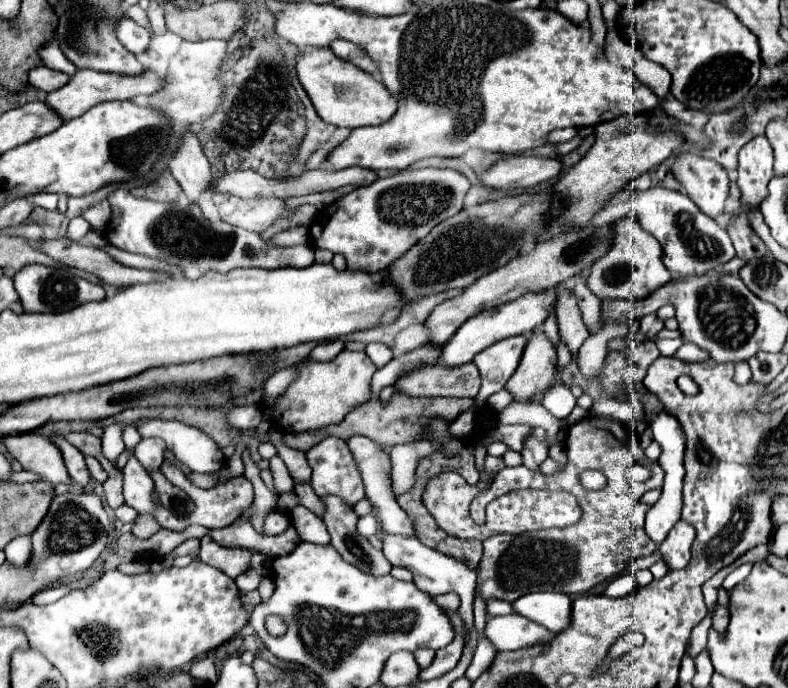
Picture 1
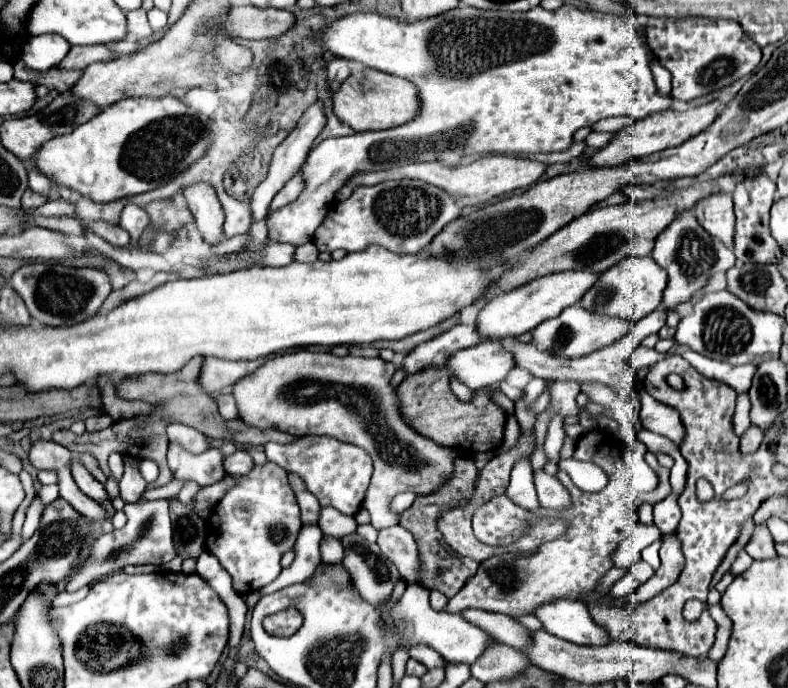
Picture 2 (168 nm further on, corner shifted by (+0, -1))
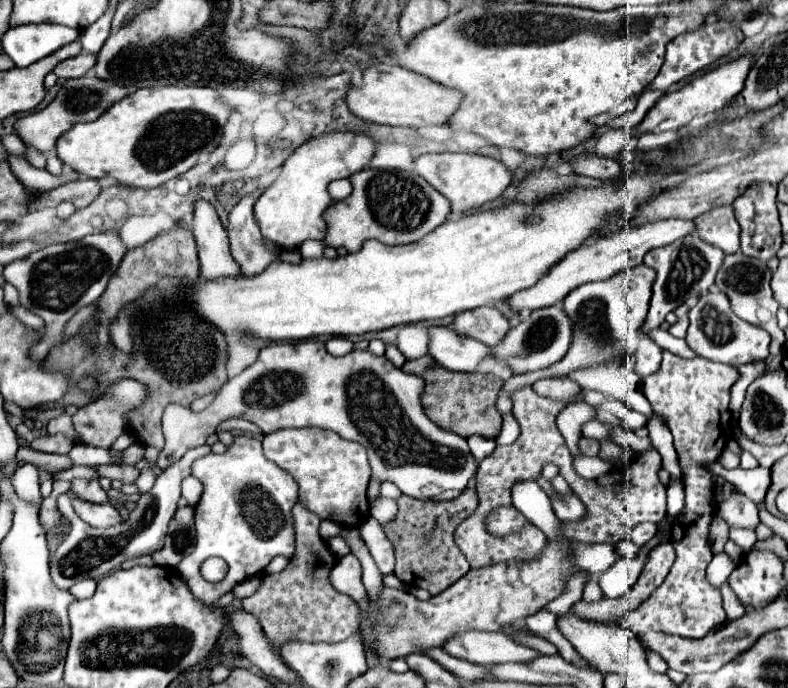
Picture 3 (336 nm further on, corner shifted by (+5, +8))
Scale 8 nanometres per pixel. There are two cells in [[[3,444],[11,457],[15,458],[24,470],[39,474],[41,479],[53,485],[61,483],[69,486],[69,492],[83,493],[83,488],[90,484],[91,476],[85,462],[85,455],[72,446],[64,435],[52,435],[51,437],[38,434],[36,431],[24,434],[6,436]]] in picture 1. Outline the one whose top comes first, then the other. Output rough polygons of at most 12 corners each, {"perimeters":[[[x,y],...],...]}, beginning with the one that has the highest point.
{"perimeters":[[[36,431],[3,444],[24,470],[83,493],[70,479],[62,451]],[[55,434],[51,439],[62,451],[70,479],[86,488],[91,476],[78,448]]]}

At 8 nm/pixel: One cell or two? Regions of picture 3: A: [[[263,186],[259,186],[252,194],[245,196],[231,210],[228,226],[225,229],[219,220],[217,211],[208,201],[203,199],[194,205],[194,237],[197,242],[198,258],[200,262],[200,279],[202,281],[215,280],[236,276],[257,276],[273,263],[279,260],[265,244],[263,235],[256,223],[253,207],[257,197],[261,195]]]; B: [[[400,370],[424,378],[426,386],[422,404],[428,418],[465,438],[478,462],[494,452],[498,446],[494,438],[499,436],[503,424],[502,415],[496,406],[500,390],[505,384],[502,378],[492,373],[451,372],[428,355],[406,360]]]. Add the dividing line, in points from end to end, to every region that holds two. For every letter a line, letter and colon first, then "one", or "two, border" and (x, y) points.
A: two, border (226, 229), (232, 259), (242, 274)
B: two, border (466, 439), (474, 434), (493, 439)

